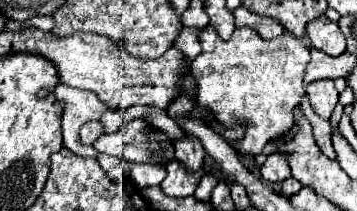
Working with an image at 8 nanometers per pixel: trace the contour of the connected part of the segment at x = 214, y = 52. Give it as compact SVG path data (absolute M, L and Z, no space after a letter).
M207 26L201 30L201 54L191 62L191 76L197 84L197 102L207 108L215 122L223 128L243 124L247 128L243 140L235 144L241 158L255 158L265 144L279 138L293 126L291 110L305 94L303 74L309 62L309 40L295 38L289 32L273 40L261 40L251 28L235 28L231 40L221 40Z

